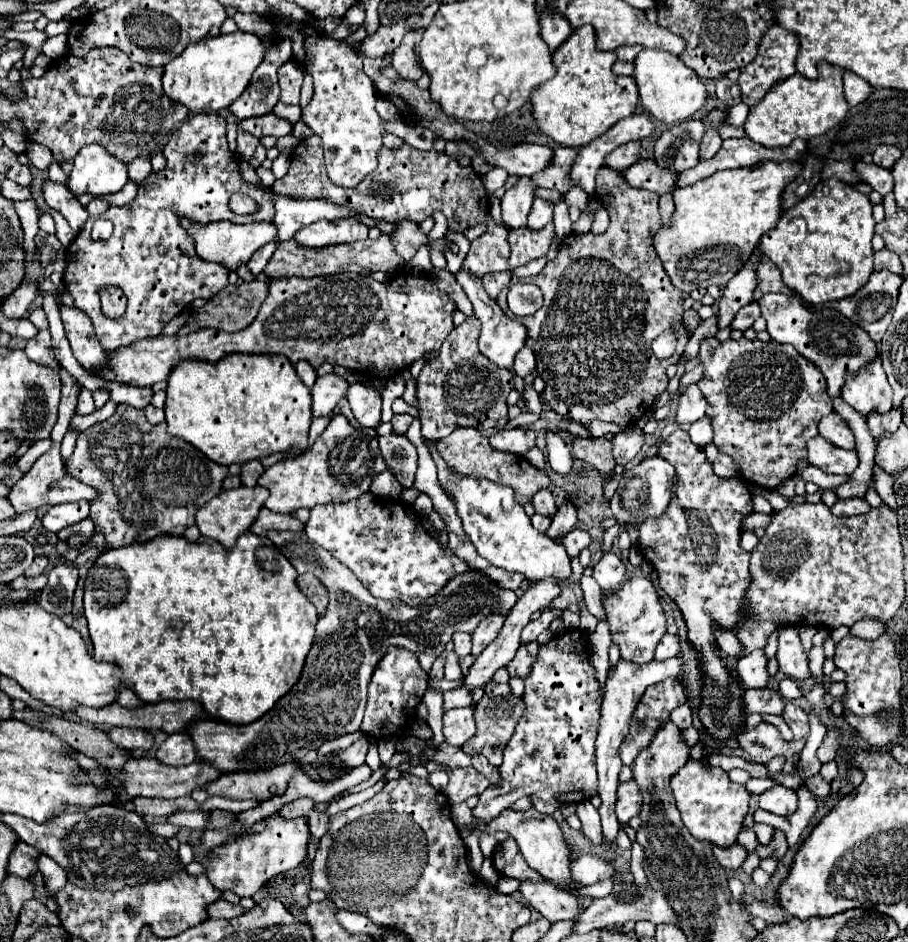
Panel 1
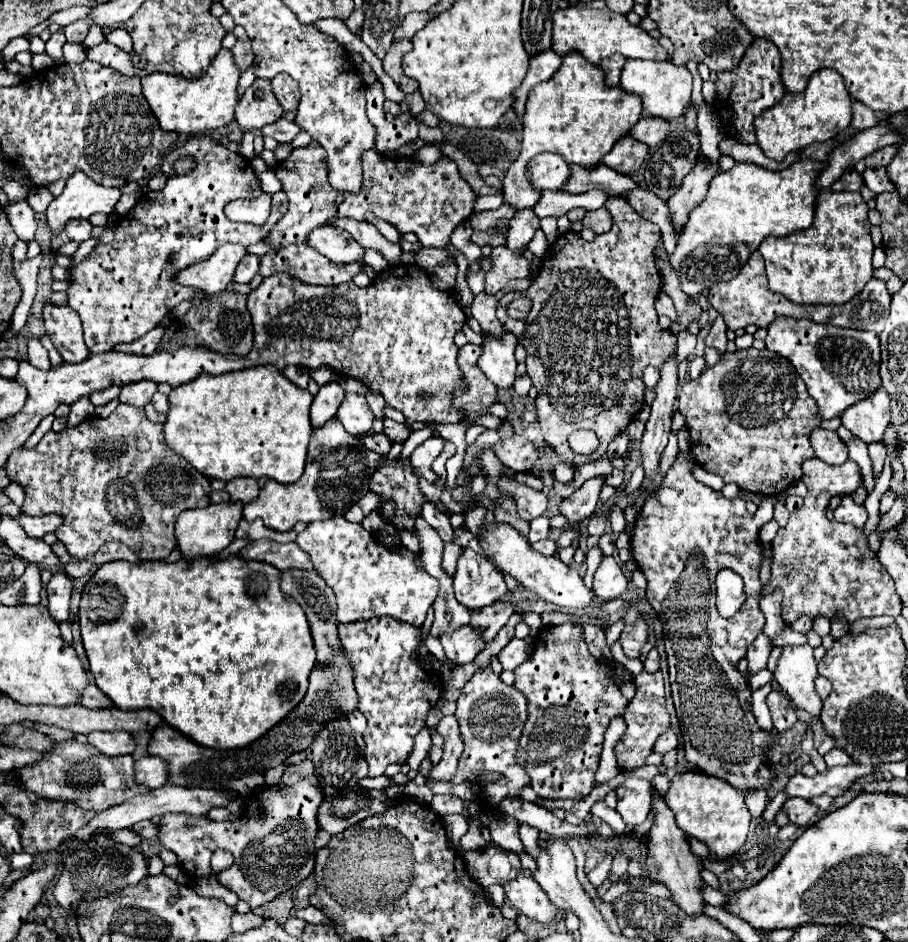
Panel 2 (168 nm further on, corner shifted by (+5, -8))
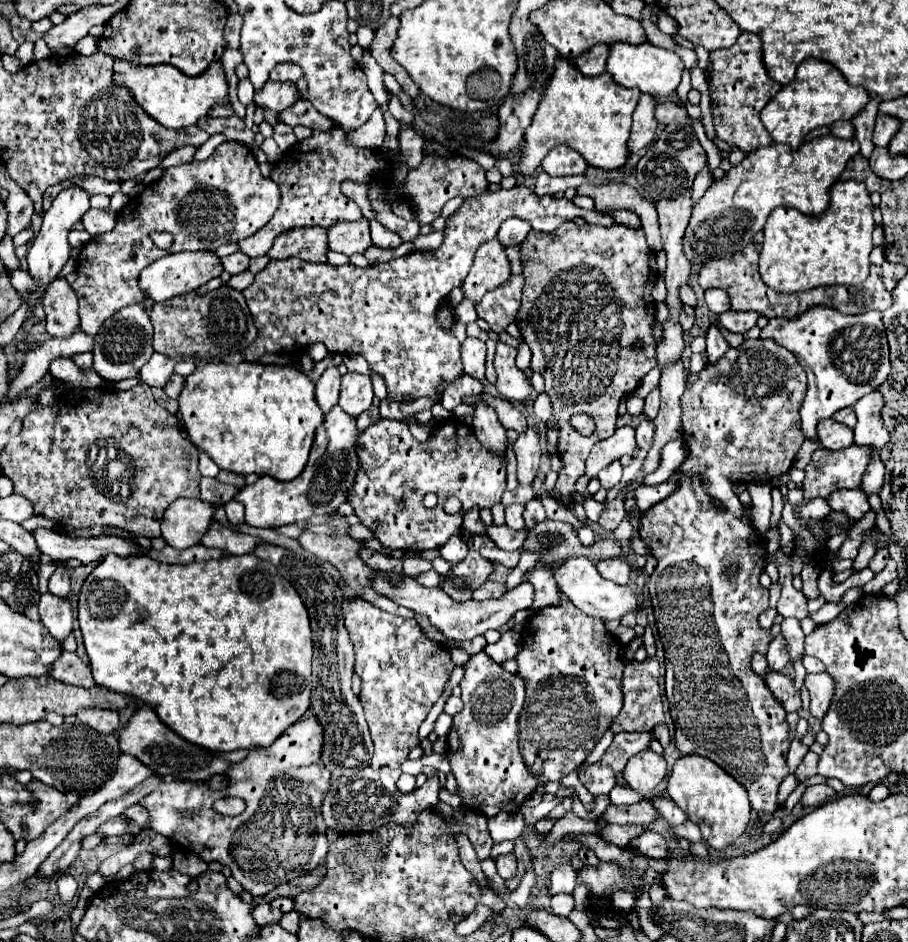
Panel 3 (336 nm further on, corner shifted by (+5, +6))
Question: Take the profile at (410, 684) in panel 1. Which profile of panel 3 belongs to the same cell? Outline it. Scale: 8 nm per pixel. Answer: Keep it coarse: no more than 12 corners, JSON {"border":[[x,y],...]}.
{"border":[[342,615],[374,741],[400,769],[454,661],[416,619]]}

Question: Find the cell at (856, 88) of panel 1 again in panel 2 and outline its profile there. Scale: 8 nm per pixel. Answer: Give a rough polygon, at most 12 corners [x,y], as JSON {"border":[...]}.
{"border":[[854,101],[852,127],[860,131],[878,123],[876,113]]}

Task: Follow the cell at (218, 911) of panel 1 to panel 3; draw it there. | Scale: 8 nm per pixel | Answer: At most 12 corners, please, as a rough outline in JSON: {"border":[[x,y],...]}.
{"border":[[266,903],[256,905],[254,921],[260,925],[280,923],[282,911]]}

